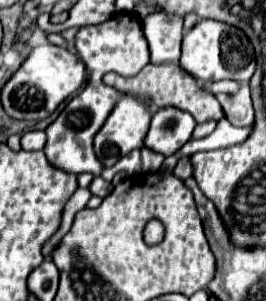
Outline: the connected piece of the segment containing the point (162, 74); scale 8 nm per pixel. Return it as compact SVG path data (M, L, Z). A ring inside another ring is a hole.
M148 63L134 77L122 77L118 73L106 73L102 79L106 81L106 85L110 85L114 89L120 89L120 93L124 93L124 95L132 95L132 97L136 97L140 101L150 101L152 109L176 107L176 109L188 111L194 117L196 123L206 123L210 119L214 119L214 121L224 119L224 113L222 113L222 107L220 107L218 99L212 93L198 87L198 81L192 75L184 73L180 65L172 65L172 63L154 65L154 63Z

